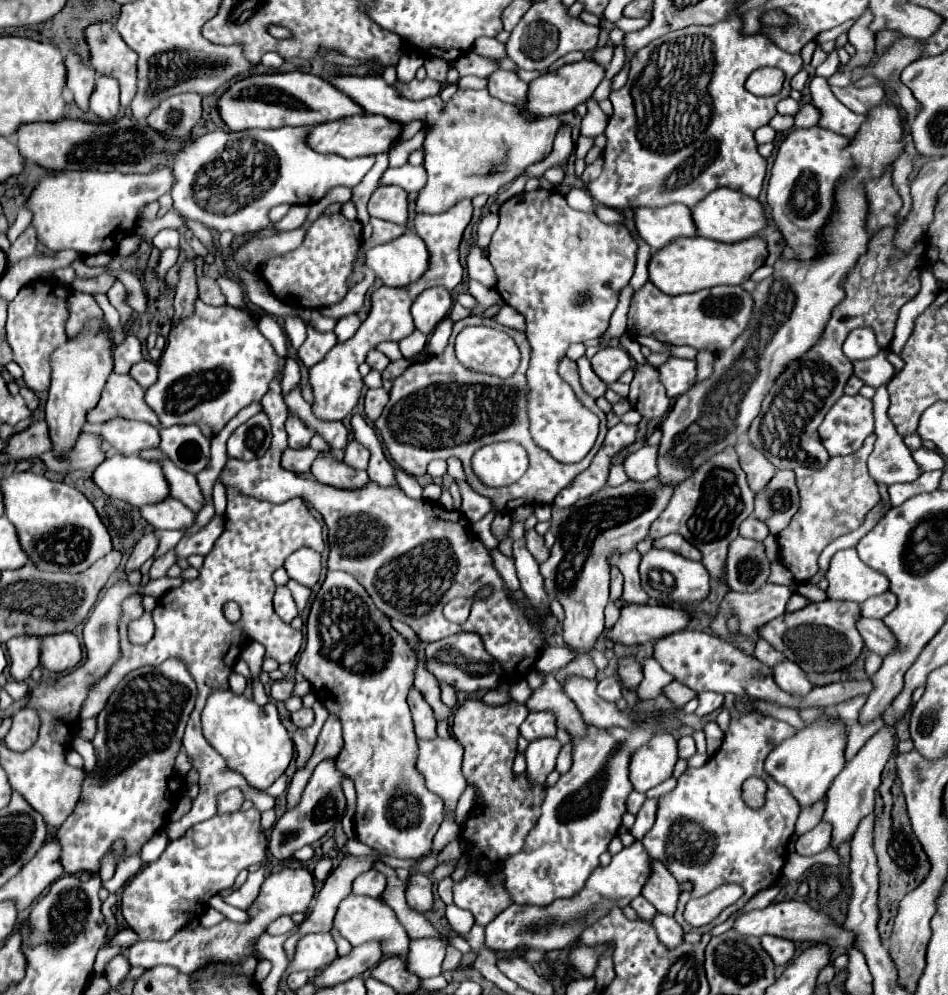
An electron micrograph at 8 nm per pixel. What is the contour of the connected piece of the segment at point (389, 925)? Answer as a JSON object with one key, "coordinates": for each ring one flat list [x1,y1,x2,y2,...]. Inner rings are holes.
{"coordinates":[[349,894,347,898,341,900,333,926,339,930,339,934,345,940,351,942,351,946,359,946,369,940,379,940,379,942,383,942,381,944,383,956,407,956,407,952,409,952,409,936,407,936,405,928,399,924,395,912,387,904,381,904,377,898]]}

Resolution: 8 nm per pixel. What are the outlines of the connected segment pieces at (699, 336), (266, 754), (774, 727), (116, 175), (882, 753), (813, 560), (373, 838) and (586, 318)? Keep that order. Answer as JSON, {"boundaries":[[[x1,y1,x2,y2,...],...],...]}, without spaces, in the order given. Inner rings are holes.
{"boundaries":[[[647,282,633,294,627,314,627,332,631,336,653,336,659,342,671,342,677,346,687,344,697,350,711,348,713,352,719,352,729,348,743,328,747,328,751,308,753,300,741,286,715,286,695,294,669,296,653,282]],[[217,688,207,698,207,704,201,712,201,724,207,742,225,758,227,766,243,774,245,780,259,790,265,790,269,784,273,784,293,760,293,740,279,720,275,700,259,706,245,694,235,694,231,688]],[[753,710,743,712,739,720,731,720,725,740,715,756,701,768,687,768,677,786,659,798,657,822,643,838,643,846,649,856,667,864,667,870,681,884,681,898,675,912,675,920,685,932,709,932,697,930,683,920,685,904,691,898,705,896,721,884,739,884,745,892,729,908,725,908,713,924,725,922,735,910,743,908,757,892,769,888,781,878,781,868,787,858,787,844,795,832,799,816,799,802,791,792,777,784,763,770,763,760,771,748,791,738,797,730,787,722,757,714],[749,776,757,776,767,784,767,802,761,810,751,810,741,798,741,786]],[[161,168,151,174,121,174,121,172,95,172,95,170,85,170,85,172,61,172,57,176,45,176,31,192,29,196,29,210,33,212,31,224,37,230,37,240,43,242,51,252,61,252,61,250,75,250,79,254,99,254,99,252,109,252,115,248,115,232,123,228,127,222,127,234,131,234,137,226,139,210,157,200,161,194,167,194,171,190,171,168]],[[883,724,857,752,857,756,847,762,847,766,841,770,841,774,833,780,829,792,827,792,827,808,823,814,823,820,833,824,833,848,837,848,841,842,851,840,855,834,855,828,859,826,859,820,867,816,875,806,875,790,881,784,881,772,887,764,887,760,893,754,895,748,895,726]],[[871,434,861,452,853,452,851,456,835,456,829,460,829,464,821,470,815,468,795,468,797,474,797,486,801,496,801,506,797,514,793,516,791,524,779,532,779,554,781,564,793,574,793,578,803,584,809,582,817,572,817,558,819,552,835,538,859,528,863,524,865,514,881,500,877,482,869,476,867,470,867,458,873,452,875,434]],[[329,570,313,604,311,604,311,614,309,614,309,620,307,620,307,646,305,650,301,652,299,656,299,662,297,662,297,672,303,674,311,686,313,686,313,692,319,696,319,684,321,684,321,690,325,692,323,696,323,704,325,708,335,714,339,720,341,720,341,726,343,726,343,740,345,740,345,746,341,750,341,754,337,756,337,768,341,772,345,772,353,784,357,784,357,812,355,812,355,828,357,828,357,840,361,840,363,844,371,846,373,850,381,852,381,854,393,854,395,858,419,858,423,854,427,854,431,850,431,840,435,836,435,832,439,830,439,824,443,822,443,802,439,800,439,796,435,796,427,786,425,786,425,780,421,776,421,772,417,770,417,734,415,734,415,728,413,728,413,720,411,720,411,712,409,712,409,706,407,706,407,692,411,690,413,686,413,678,415,678,415,664,417,662,417,654,415,654,415,648,411,648,407,644,407,640,391,626,389,618,383,616,383,612,379,612,373,604,373,600,367,596,365,588,347,572,333,572],[399,814,431,814,431,820,417,820,413,816,407,816,409,820,405,820,405,816,399,816]],[[555,190,521,192,499,208,499,226,487,246,497,272,497,292,525,316,533,348,527,370,527,416,537,446,559,462,579,462,593,448,599,418,583,408,571,386,557,374,559,362,575,342,605,334,619,292,635,270,637,242,621,224,605,224,591,212,571,208]]]}

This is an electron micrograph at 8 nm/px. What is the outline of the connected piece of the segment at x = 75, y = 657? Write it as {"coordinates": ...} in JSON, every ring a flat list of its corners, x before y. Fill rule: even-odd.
{"coordinates":[[73,632,53,634,43,638,43,652,41,652,41,664,49,672,65,672,77,668,77,664,83,658,81,642]]}

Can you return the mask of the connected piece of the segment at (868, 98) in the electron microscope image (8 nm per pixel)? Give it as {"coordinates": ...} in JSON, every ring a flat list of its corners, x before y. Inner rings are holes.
{"coordinates":[[847,86,847,88,833,88,833,94,853,112,857,114,865,114,871,106,879,104,883,98,883,88,875,86,867,86,867,88,855,88,855,86]]}

